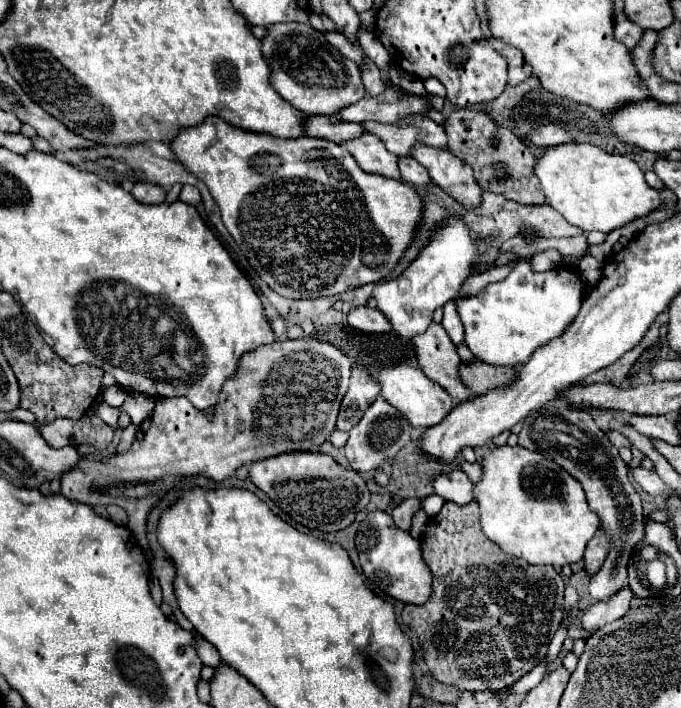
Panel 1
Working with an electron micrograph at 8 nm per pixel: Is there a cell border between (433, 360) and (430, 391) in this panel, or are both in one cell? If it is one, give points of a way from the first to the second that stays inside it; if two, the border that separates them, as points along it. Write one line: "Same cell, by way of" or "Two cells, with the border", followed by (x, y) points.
Two cells, with the border (417, 366), (421, 367), (422, 372), (430, 380), (440, 384), (457, 403)

